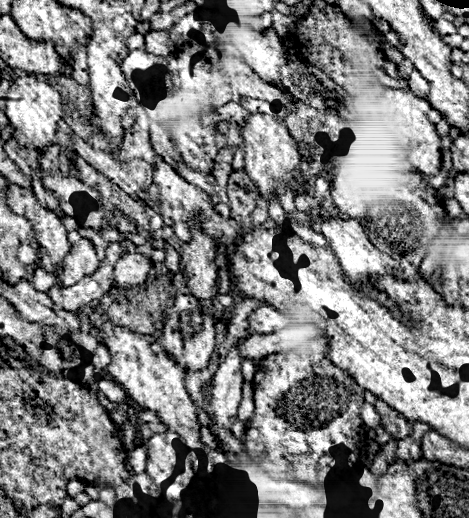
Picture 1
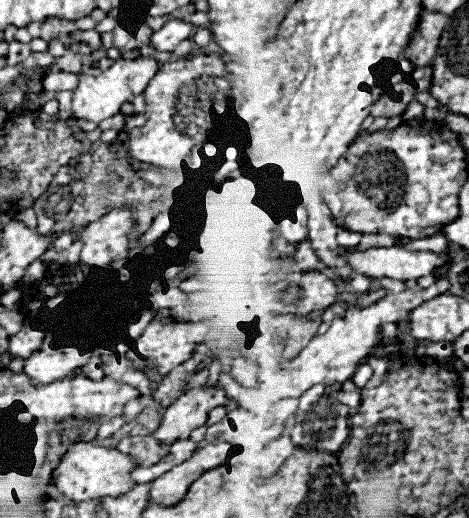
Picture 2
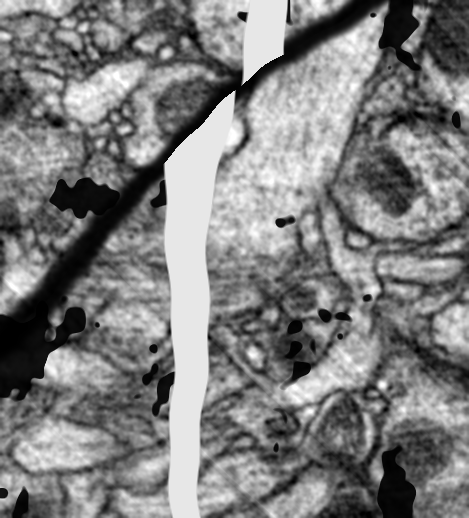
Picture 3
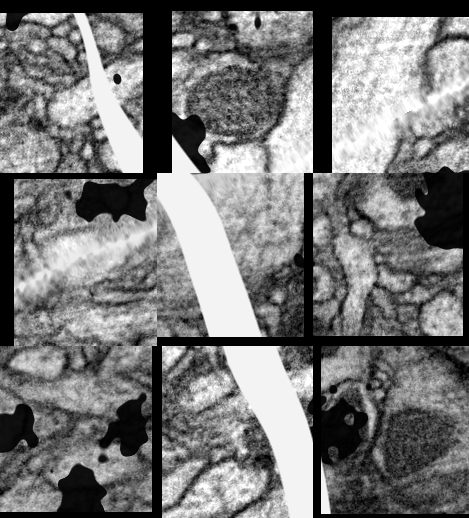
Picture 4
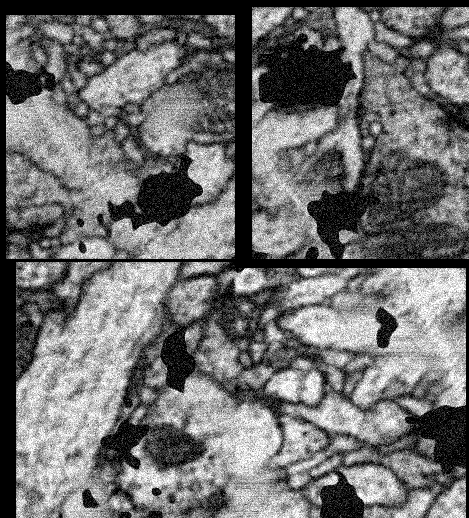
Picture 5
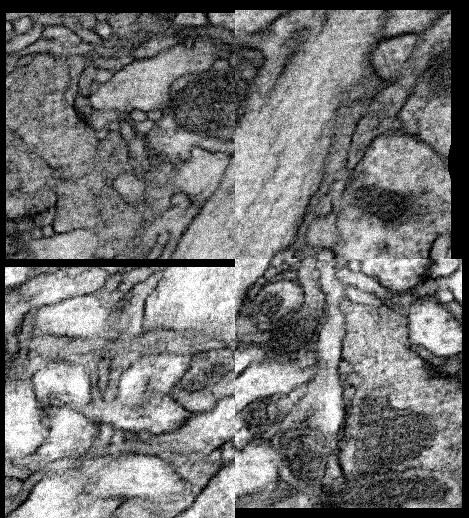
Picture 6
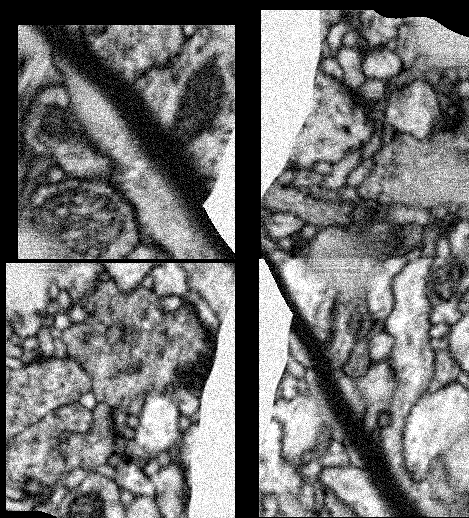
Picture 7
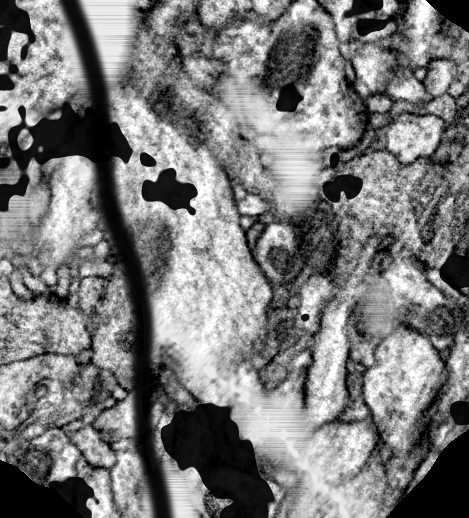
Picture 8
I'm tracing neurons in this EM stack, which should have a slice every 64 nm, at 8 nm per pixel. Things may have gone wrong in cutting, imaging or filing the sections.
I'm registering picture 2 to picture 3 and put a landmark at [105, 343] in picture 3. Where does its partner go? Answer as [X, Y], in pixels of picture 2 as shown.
[137, 373]

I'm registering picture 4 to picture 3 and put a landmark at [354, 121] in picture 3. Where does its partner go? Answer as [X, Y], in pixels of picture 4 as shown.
[401, 140]

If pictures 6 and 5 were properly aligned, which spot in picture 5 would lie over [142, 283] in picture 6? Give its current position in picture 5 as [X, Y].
[376, 292]

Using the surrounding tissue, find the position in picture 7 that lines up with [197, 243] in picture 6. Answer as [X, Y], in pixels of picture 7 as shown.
[205, 269]

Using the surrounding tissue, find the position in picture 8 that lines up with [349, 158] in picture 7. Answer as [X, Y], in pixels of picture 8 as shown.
[325, 157]

